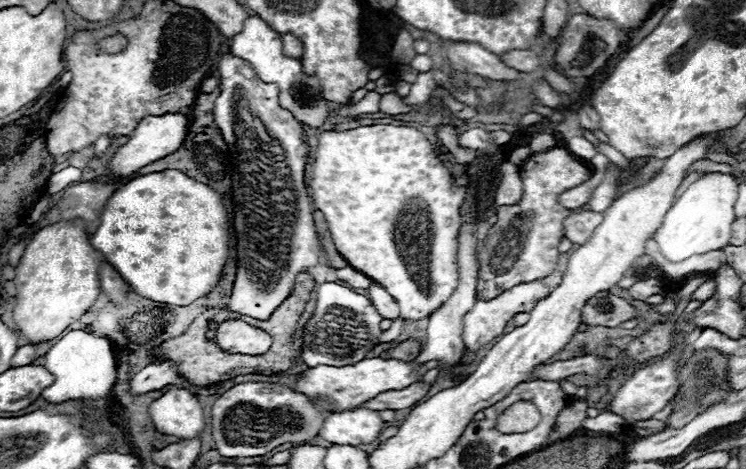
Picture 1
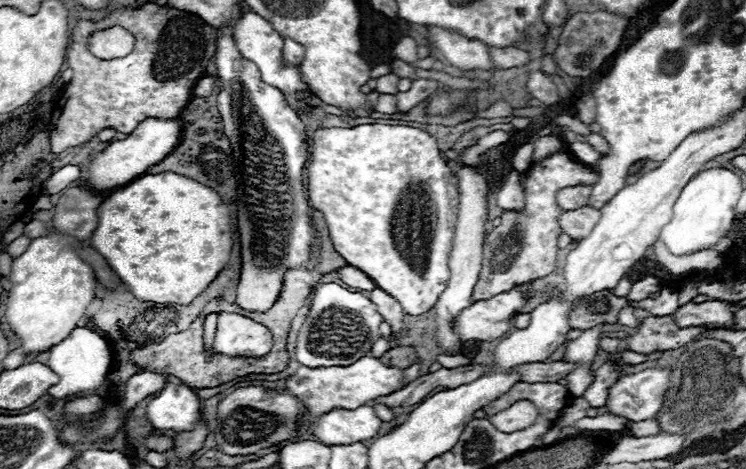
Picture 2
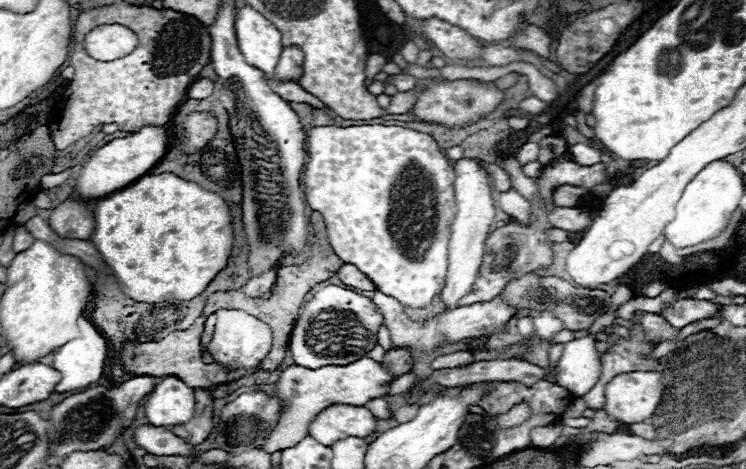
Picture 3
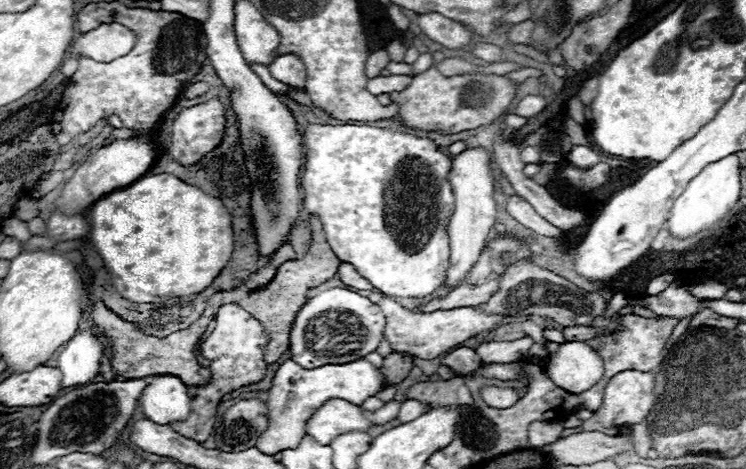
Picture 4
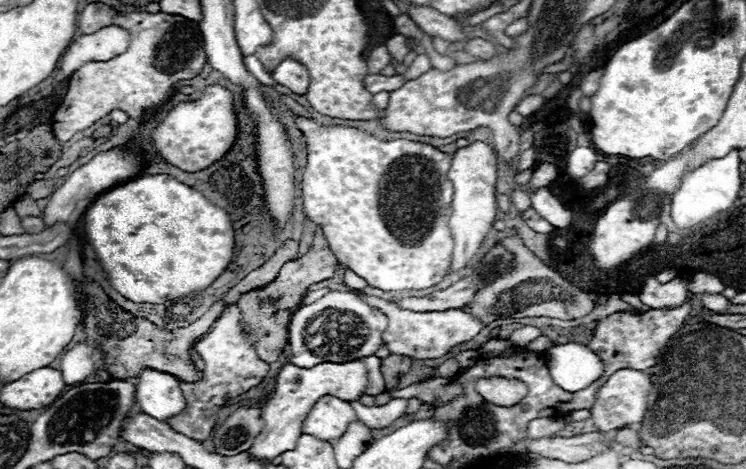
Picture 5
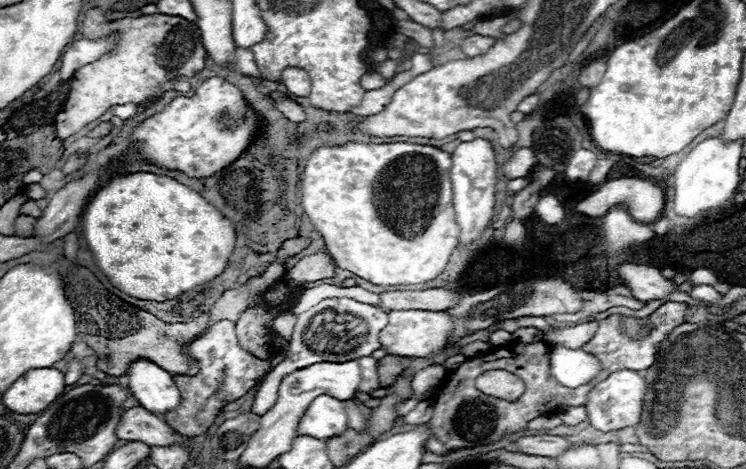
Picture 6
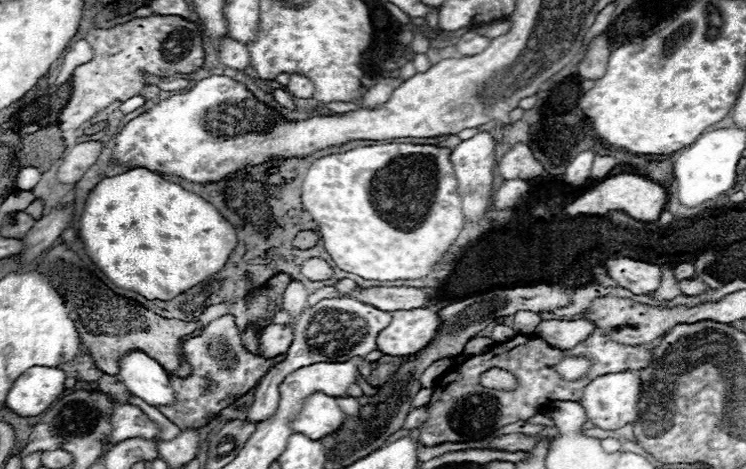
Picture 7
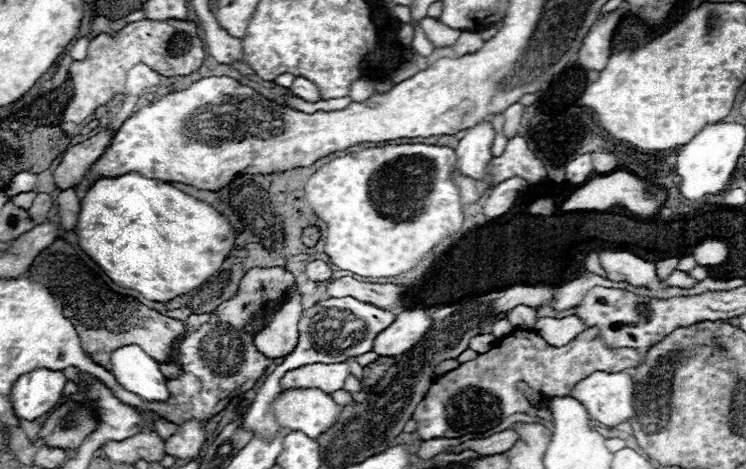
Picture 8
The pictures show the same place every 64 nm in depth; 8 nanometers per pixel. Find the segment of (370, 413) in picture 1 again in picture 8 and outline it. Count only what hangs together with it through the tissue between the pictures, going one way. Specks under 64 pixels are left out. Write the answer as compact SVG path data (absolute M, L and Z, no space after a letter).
M292 388L278 394L272 412L280 426L318 438L336 422L340 406L320 388Z

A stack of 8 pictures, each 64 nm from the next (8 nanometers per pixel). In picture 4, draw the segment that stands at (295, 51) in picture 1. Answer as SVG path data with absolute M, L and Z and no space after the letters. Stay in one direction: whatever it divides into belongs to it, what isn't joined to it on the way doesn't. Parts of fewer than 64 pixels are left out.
M294 54L278 56L270 64L270 74L276 80L280 80L280 82L296 88L296 90L304 90L304 86L306 86L306 68L304 68L302 60Z

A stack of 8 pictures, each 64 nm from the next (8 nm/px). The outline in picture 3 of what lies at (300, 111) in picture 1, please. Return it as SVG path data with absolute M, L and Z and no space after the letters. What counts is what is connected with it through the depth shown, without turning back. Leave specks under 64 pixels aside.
M252 6L236 10L236 38L238 48L250 66L260 68L268 78L274 78L274 66L282 52L280 32Z

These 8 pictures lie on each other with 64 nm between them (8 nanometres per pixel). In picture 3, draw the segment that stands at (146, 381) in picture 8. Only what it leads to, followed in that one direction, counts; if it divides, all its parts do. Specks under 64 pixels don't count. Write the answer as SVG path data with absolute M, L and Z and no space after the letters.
M176 376L160 378L144 400L144 412L154 426L186 424L194 412L194 390Z

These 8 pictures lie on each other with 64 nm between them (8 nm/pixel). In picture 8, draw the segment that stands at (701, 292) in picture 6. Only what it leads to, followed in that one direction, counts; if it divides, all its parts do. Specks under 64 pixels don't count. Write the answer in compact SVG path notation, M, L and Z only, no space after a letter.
M674 270L668 278L666 278L666 284L670 286L682 286L682 288L690 288L696 284L694 278L690 278L686 272L680 272L680 270Z

